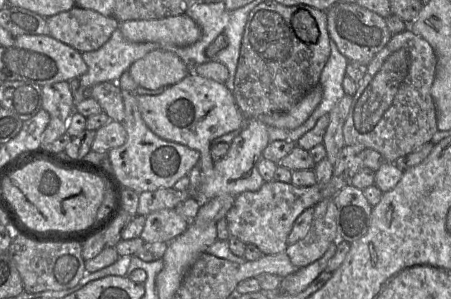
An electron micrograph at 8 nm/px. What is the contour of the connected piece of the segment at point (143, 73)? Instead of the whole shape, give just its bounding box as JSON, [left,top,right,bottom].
[128,50,189,90]

